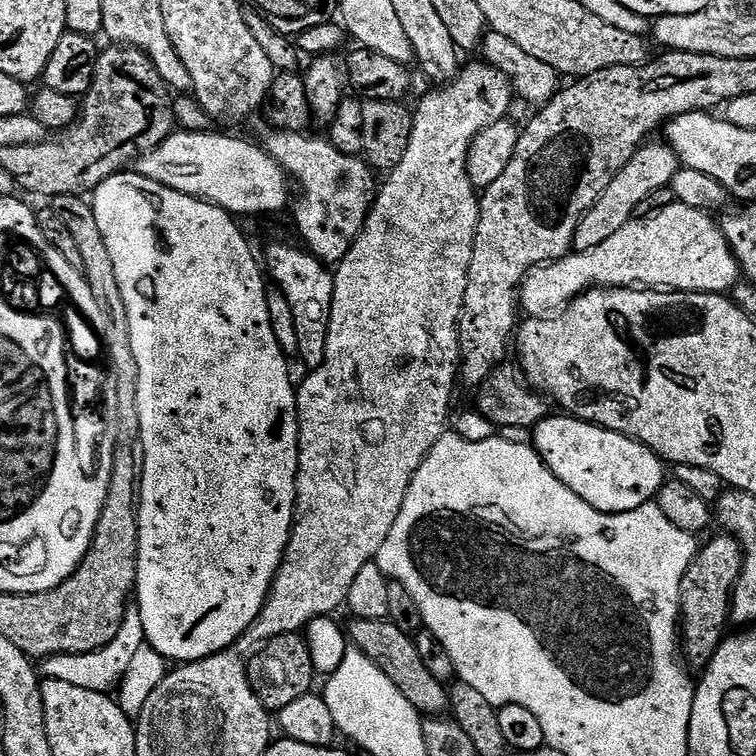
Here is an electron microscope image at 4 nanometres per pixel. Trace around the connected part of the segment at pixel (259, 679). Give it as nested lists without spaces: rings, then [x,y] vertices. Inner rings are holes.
[[[285,632],[282,636],[275,636],[251,653],[247,666],[248,681],[254,694],[258,694],[262,706],[272,714],[280,713],[290,706],[290,702],[309,695],[313,691],[312,679],[318,676],[308,641],[300,632]]]

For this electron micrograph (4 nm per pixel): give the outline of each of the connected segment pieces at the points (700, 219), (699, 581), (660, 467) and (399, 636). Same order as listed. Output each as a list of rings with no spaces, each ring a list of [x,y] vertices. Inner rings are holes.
[[[679,202],[671,203],[653,216],[633,218],[618,234],[594,246],[594,250],[573,251],[562,260],[532,269],[520,283],[518,293],[523,315],[528,318],[555,316],[590,288],[639,286],[669,292],[731,293],[742,273],[719,223],[711,220],[708,212]]]
[[[719,534],[701,547],[682,578],[680,619],[682,621],[682,652],[687,663],[707,665],[718,646],[726,639],[724,627],[729,627],[732,592],[744,565],[744,552],[735,536]]]
[[[549,414],[541,424],[531,429],[530,443],[542,458],[542,462],[546,462],[554,478],[558,478],[570,490],[574,490],[578,498],[582,498],[599,512],[633,512],[653,503],[659,497],[660,487],[666,483],[666,464],[656,453],[650,451],[645,444],[639,444],[638,441],[614,430],[599,428],[596,424],[578,420],[575,416],[559,415]]]
[[[353,619],[351,623],[352,625],[347,625],[346,628],[351,647],[369,656],[381,668],[383,674],[398,686],[398,690],[406,696],[407,701],[420,712],[422,717],[439,717],[449,711],[448,688],[441,681],[436,680],[434,674],[430,674],[426,662],[422,662],[422,658],[418,655],[415,639],[409,633],[398,630],[398,626],[389,619]]]

